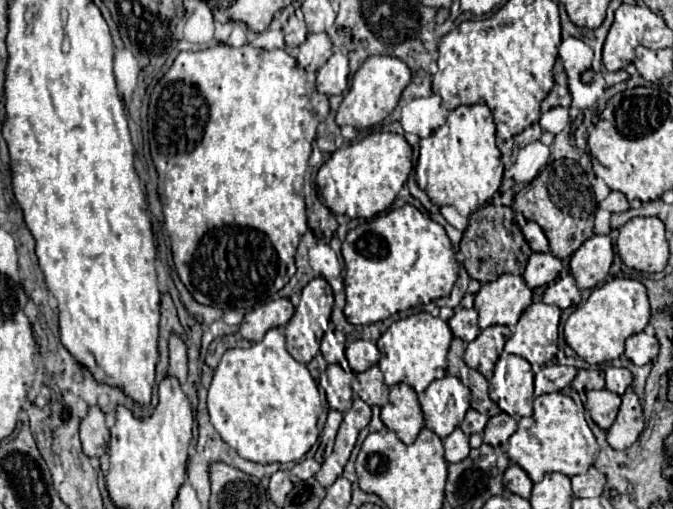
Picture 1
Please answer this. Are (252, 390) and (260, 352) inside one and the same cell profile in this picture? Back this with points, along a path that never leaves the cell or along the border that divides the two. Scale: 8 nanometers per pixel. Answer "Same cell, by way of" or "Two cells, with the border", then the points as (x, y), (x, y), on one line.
Same cell, by way of (249, 372)

